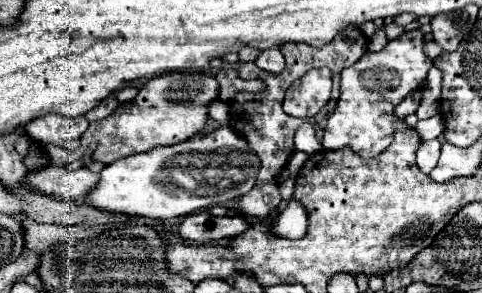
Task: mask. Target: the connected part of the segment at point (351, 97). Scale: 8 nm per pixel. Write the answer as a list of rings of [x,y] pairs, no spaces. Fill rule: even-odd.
[[[414,29],[406,31],[402,37],[388,41],[388,45],[378,51],[362,55],[360,61],[342,71],[342,87],[334,113],[326,121],[324,129],[324,149],[348,147],[362,159],[376,157],[394,139],[394,107],[416,87],[426,81],[432,61],[424,55],[424,35]],[[378,69],[378,71],[376,71]],[[394,69],[394,71],[386,71]]]

